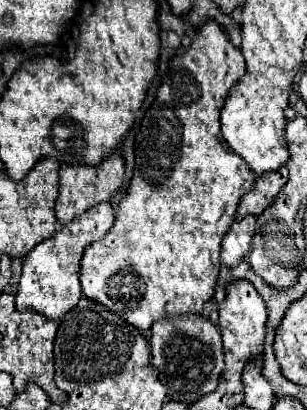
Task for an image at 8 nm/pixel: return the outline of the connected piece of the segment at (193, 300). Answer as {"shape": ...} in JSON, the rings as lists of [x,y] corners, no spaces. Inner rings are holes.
{"shape":[[[207,21],[201,31],[197,31],[191,49],[179,49],[177,55],[173,57],[167,77],[163,79],[157,97],[153,101],[153,105],[145,111],[145,117],[141,119],[141,127],[135,139],[135,173],[131,179],[131,185],[123,197],[123,201],[117,207],[117,215],[115,215],[115,223],[113,229],[109,231],[109,235],[93,245],[89,245],[85,249],[83,255],[83,263],[81,263],[81,287],[83,287],[83,295],[87,299],[97,301],[99,305],[103,305],[105,309],[109,309],[111,313],[115,313],[117,317],[121,317],[123,321],[127,321],[129,325],[137,327],[143,335],[149,333],[151,325],[155,321],[161,321],[165,317],[173,317],[173,315],[187,315],[187,313],[195,313],[201,315],[205,303],[209,303],[213,299],[215,293],[215,285],[217,285],[217,277],[219,277],[219,251],[221,251],[221,239],[223,235],[231,229],[235,211],[237,211],[237,203],[241,201],[241,197],[245,193],[249,193],[255,185],[255,177],[249,171],[247,163],[235,155],[235,151],[229,149],[229,145],[225,143],[225,139],[221,139],[221,125],[219,125],[219,115],[221,115],[221,107],[225,105],[225,97],[229,95],[231,87],[239,83],[239,79],[245,75],[245,61],[243,61],[243,53],[239,49],[235,49],[229,41],[229,37],[223,33],[223,29],[215,23],[215,21]]]}

